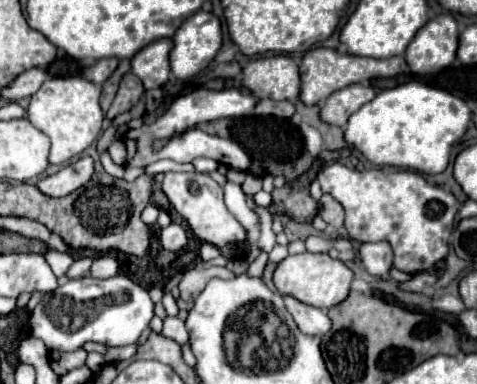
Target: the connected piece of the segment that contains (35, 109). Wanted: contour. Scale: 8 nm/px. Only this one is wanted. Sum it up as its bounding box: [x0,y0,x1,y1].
[28,75,104,165]

